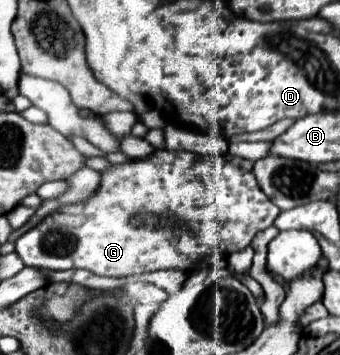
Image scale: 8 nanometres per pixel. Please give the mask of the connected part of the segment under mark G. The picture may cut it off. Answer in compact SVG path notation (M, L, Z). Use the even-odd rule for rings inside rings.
M160 149L148 158L110 166L110 170L102 174L102 186L90 200L60 208L56 214L42 220L16 242L16 252L26 266L42 270L84 268L98 276L130 276L154 270L196 270L196 264L200 264L212 250L220 254L242 250L252 242L256 232L272 226L280 210L262 194L252 172L224 162L222 156L224 154L200 156L192 152ZM142 212L160 214L170 222L164 222L154 230L130 226L128 218Z

